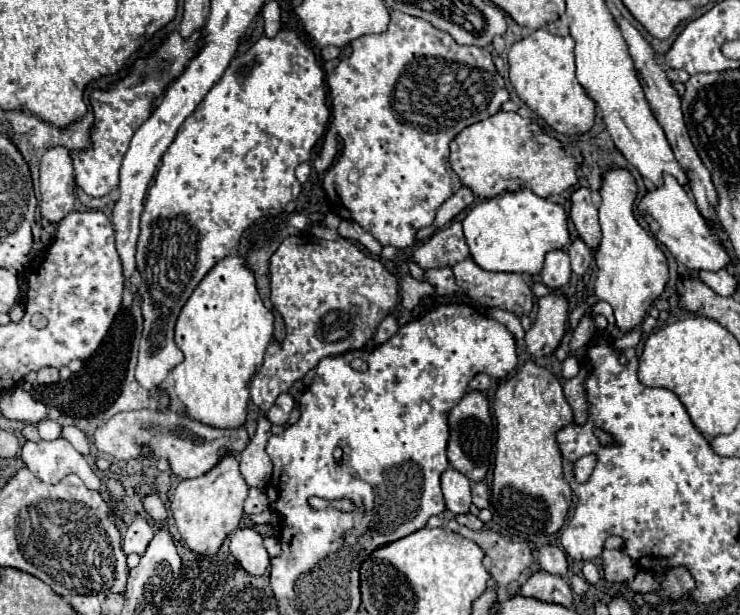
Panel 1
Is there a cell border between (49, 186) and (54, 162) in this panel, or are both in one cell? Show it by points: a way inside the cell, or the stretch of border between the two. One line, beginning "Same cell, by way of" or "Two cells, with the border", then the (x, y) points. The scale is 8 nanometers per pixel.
Same cell, by way of (56, 175)

